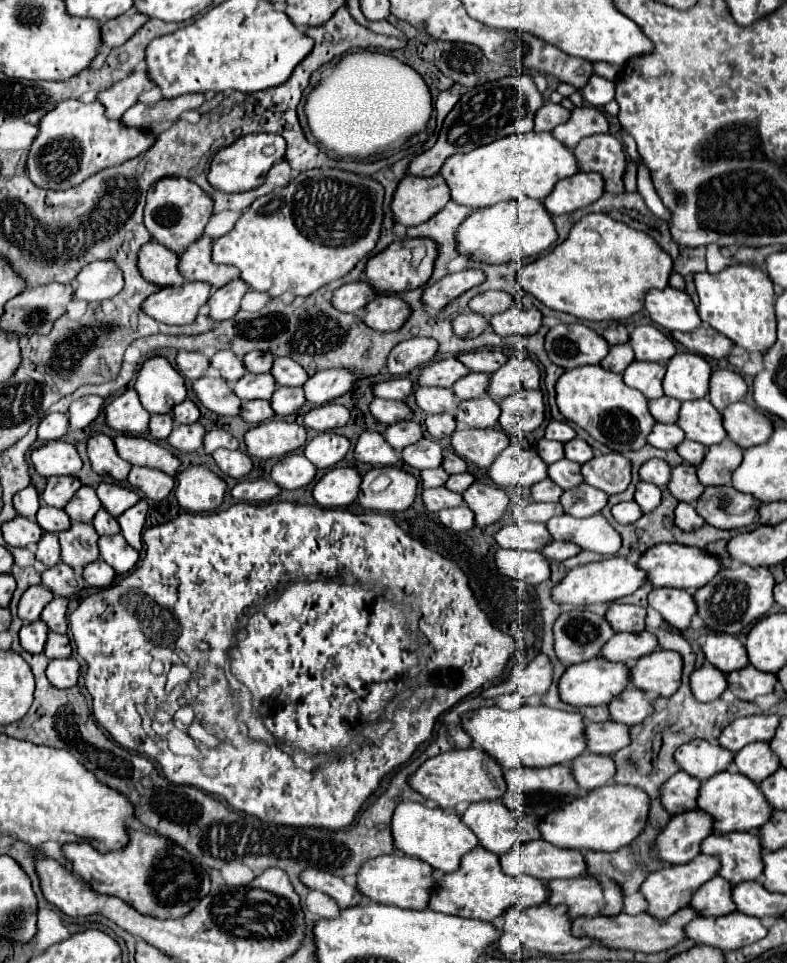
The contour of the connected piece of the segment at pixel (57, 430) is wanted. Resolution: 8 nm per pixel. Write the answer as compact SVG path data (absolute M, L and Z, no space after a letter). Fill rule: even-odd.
M48 414L38 426L38 438L44 442L60 440L68 432L66 414Z

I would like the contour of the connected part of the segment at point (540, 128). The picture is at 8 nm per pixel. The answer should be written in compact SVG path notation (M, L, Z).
M546 102L534 116L534 132L550 132L554 126L566 122L566 118L570 118L570 112L566 108Z

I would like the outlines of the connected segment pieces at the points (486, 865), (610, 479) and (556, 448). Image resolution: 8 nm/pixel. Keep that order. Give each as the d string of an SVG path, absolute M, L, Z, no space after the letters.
M476 846L474 850L462 856L458 870L442 876L442 882L430 894L428 908L434 908L436 912L444 912L444 914L462 916L462 918L478 918L484 922L492 922L510 906L530 908L544 902L546 902L546 882L540 882L538 878L532 876L504 874L498 858L482 850L482 846Z
M608 452L582 464L582 476L586 484L606 494L618 494L624 492L632 480L630 460L618 452Z
M542 438L542 440L538 442L536 450L538 450L540 458L542 458L546 464L554 464L554 462L558 462L558 460L564 458L564 446L562 446L560 442L554 442L554 440Z

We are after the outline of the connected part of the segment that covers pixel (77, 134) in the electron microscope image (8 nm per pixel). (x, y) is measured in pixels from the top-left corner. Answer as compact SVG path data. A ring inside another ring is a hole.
M64 100L46 116L42 116L38 124L38 136L28 150L26 168L30 180L38 188L68 190L104 168L112 168L140 156L152 144L154 134L138 128L124 128L118 120L106 118L104 108L98 102L82 104L80 100ZM60 140L68 140L72 144L54 144Z

